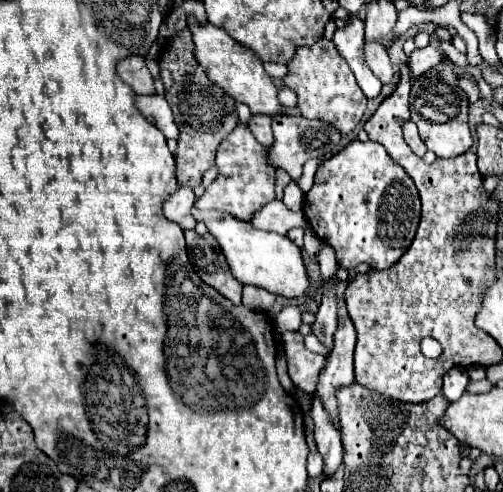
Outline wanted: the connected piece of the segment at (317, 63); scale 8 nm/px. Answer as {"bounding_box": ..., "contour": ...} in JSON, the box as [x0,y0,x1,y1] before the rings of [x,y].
{"bounding_box":[284,38,366,134],"contour":[[[320,38],[312,46],[302,46],[296,50],[292,60],[286,64],[288,74],[284,78],[284,86],[296,92],[300,114],[308,120],[320,120],[334,124],[340,134],[348,134],[362,120],[366,110],[366,96],[362,94],[350,66],[334,48],[334,42],[328,38]]]}

